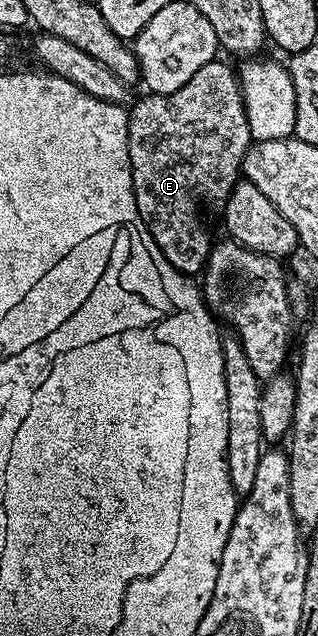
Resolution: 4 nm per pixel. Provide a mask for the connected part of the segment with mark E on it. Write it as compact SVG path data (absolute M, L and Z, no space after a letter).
M216 59L199 68L190 81L173 94L149 93L129 109L129 158L139 215L167 263L186 275L204 274L209 261L211 240L201 205L227 200L242 176L241 164L253 141L238 70L221 61Z

